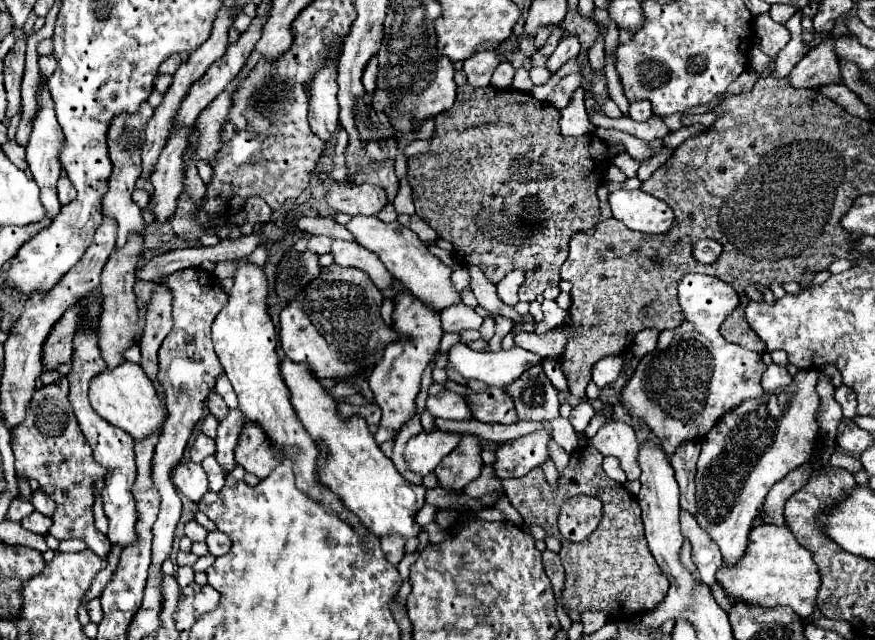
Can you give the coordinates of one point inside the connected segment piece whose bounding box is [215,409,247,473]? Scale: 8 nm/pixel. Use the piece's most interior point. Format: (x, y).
(229, 431)

